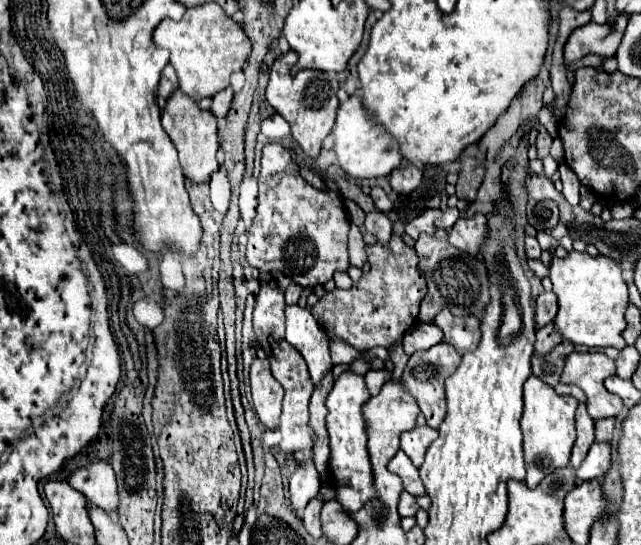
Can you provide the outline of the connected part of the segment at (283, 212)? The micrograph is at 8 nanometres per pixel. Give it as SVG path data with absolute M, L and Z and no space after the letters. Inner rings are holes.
M280 143L264 145L260 165L262 169L258 177L260 191L258 191L256 217L252 219L252 225L246 231L248 233L246 261L260 271L268 271L268 273L280 271L286 277L290 277L294 283L310 289L314 289L316 285L324 285L328 279L332 279L334 271L346 271L350 267L350 261L348 261L350 221L340 195L334 191L328 191L328 193L318 191L310 183L306 183L300 175L298 165L292 161L290 151Z

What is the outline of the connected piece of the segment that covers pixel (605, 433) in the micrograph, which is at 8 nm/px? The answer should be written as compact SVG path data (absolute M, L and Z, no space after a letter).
M600 419L596 421L596 441L612 441L614 433L614 419Z

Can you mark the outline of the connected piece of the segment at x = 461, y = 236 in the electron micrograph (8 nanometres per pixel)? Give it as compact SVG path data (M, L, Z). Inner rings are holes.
M482 213L470 219L460 217L452 227L452 231L448 233L448 243L468 255L476 255L480 243L484 241L484 231L486 231L486 219Z

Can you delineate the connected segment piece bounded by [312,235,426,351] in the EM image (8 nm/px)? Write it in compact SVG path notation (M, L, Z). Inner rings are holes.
M392 235L386 245L366 245L366 255L370 271L364 273L350 289L334 289L326 293L312 307L312 315L326 333L358 351L370 351L374 347L392 349L418 319L418 309L426 295L426 279L418 267L414 247L408 247L398 235Z

